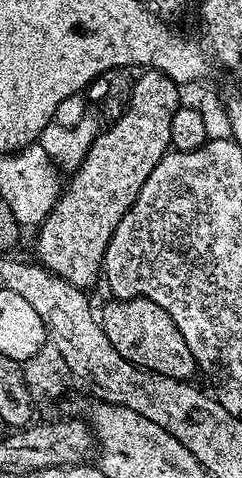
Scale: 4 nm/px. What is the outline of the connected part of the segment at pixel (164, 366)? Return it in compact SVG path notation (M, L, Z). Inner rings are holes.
M145 297L134 299L108 299L104 310L99 310L100 326L106 331L106 339L114 343L114 351L122 355L122 359L130 359L140 369L149 369L152 373L173 377L179 381L187 381L197 372L198 366L182 331L178 331L178 323L162 311L158 303Z

